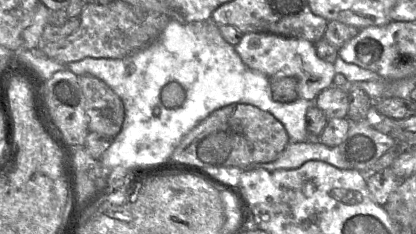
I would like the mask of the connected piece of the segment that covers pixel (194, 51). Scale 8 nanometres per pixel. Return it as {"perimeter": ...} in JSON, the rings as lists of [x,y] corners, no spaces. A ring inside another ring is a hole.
{"perimeter":[[[170,20],[154,43],[135,54],[121,59],[87,57],[68,64],[67,69],[77,76],[91,75],[104,81],[120,97],[125,108],[122,130],[99,159],[104,168],[104,182],[96,186],[99,198],[107,194],[106,171],[116,166],[129,168],[130,174],[156,170],[194,127],[213,111],[233,103],[251,104],[270,112],[284,125],[290,137],[290,143],[276,160],[239,167],[244,171],[296,169],[311,160],[353,169],[343,157],[340,146],[329,147],[319,138],[310,138],[306,114],[309,108],[316,106],[316,100],[299,97],[293,102],[275,101],[270,78],[246,66],[212,20],[195,23]]]}

